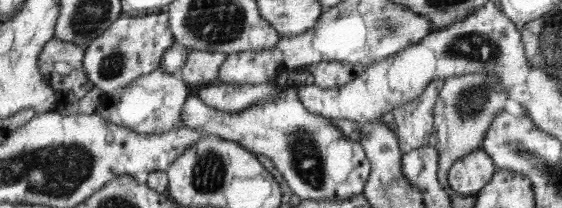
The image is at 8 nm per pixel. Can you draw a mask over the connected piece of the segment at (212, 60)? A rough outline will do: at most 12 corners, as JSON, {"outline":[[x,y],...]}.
{"outline":[[191,50],[180,74],[192,90],[217,82],[227,54]]}

